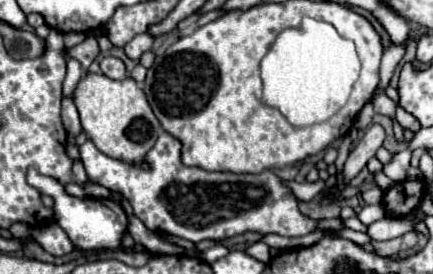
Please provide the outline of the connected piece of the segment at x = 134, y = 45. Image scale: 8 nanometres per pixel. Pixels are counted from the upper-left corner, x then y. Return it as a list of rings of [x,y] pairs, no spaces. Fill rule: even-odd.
[[[138,34],[124,46],[124,52],[128,58],[138,60],[146,50],[152,48],[152,42],[154,42],[154,38],[150,34]]]

